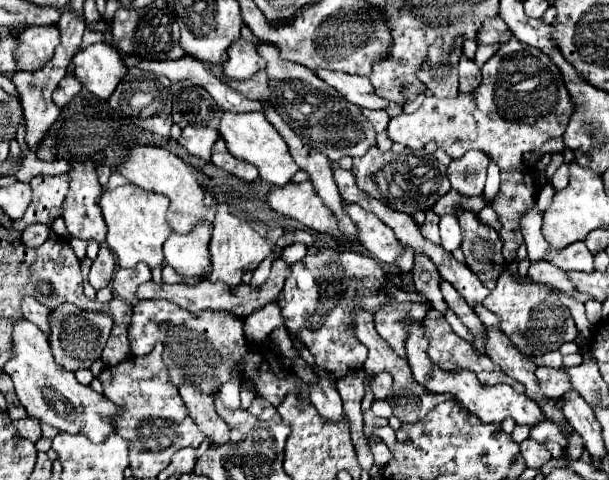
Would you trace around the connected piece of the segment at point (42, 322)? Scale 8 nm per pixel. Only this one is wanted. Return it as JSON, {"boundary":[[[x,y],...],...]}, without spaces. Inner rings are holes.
{"boundary":[[[23,298],[23,316],[25,316],[25,320],[39,326],[45,334],[51,332],[49,314],[51,314],[51,310],[47,310],[47,306],[39,304],[35,298]]]}

